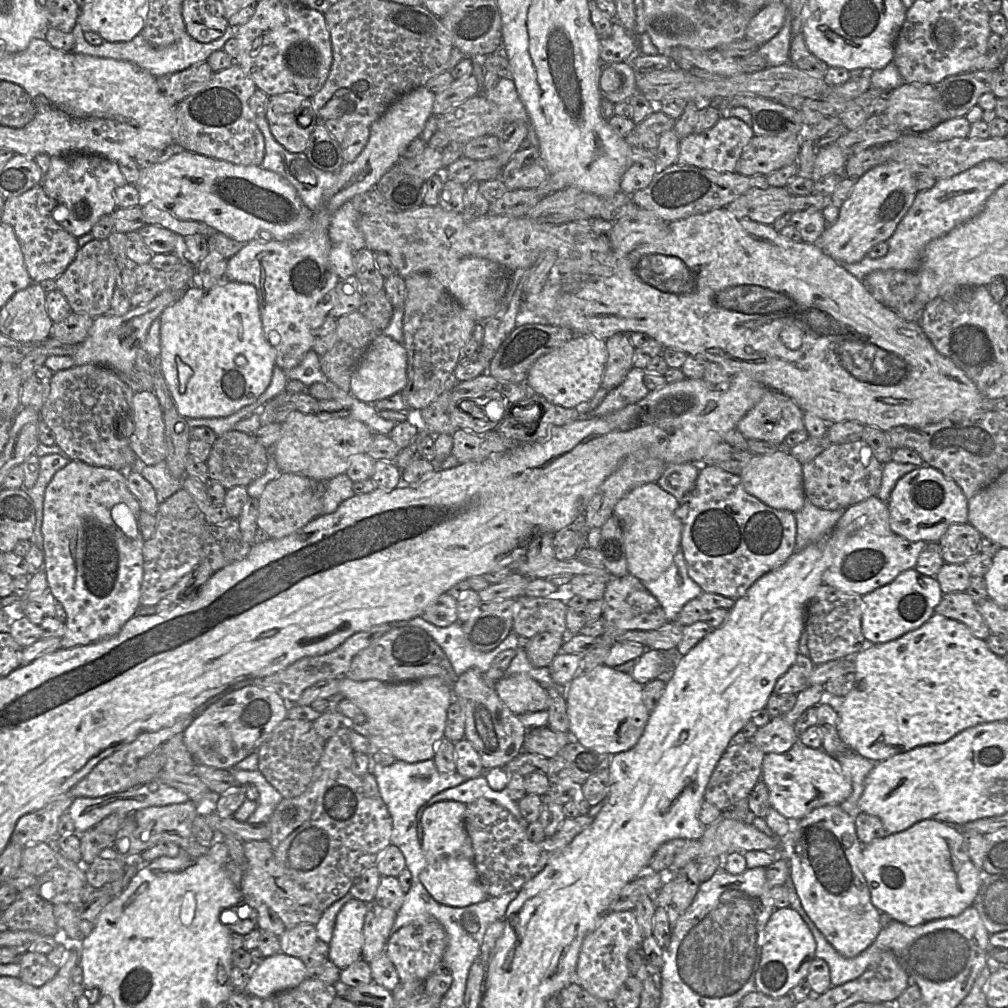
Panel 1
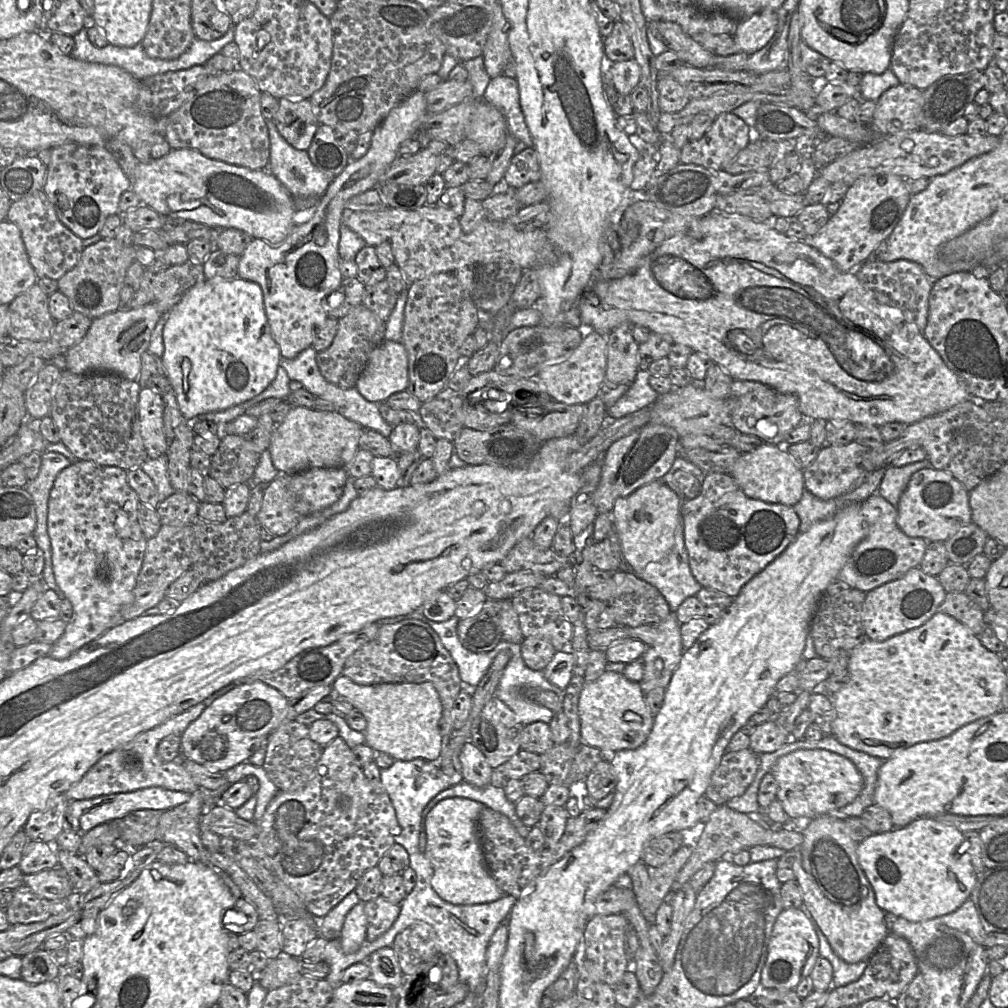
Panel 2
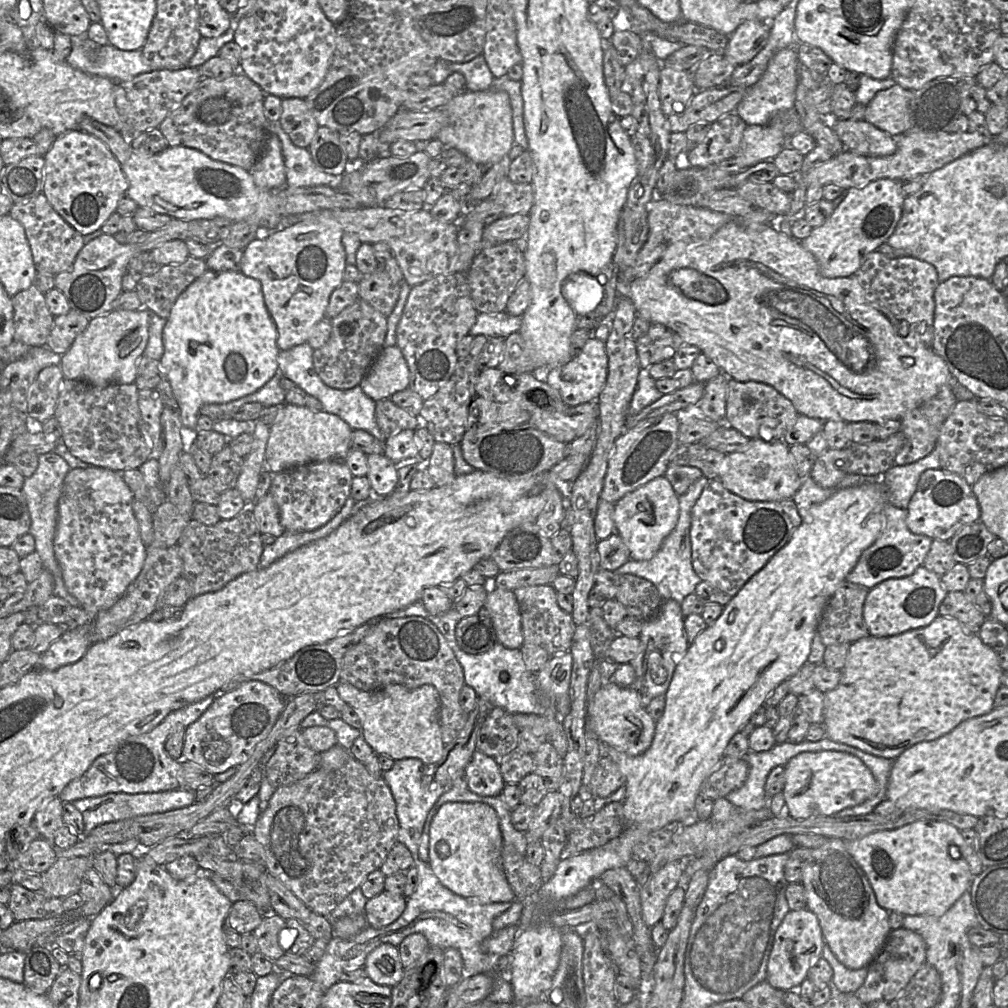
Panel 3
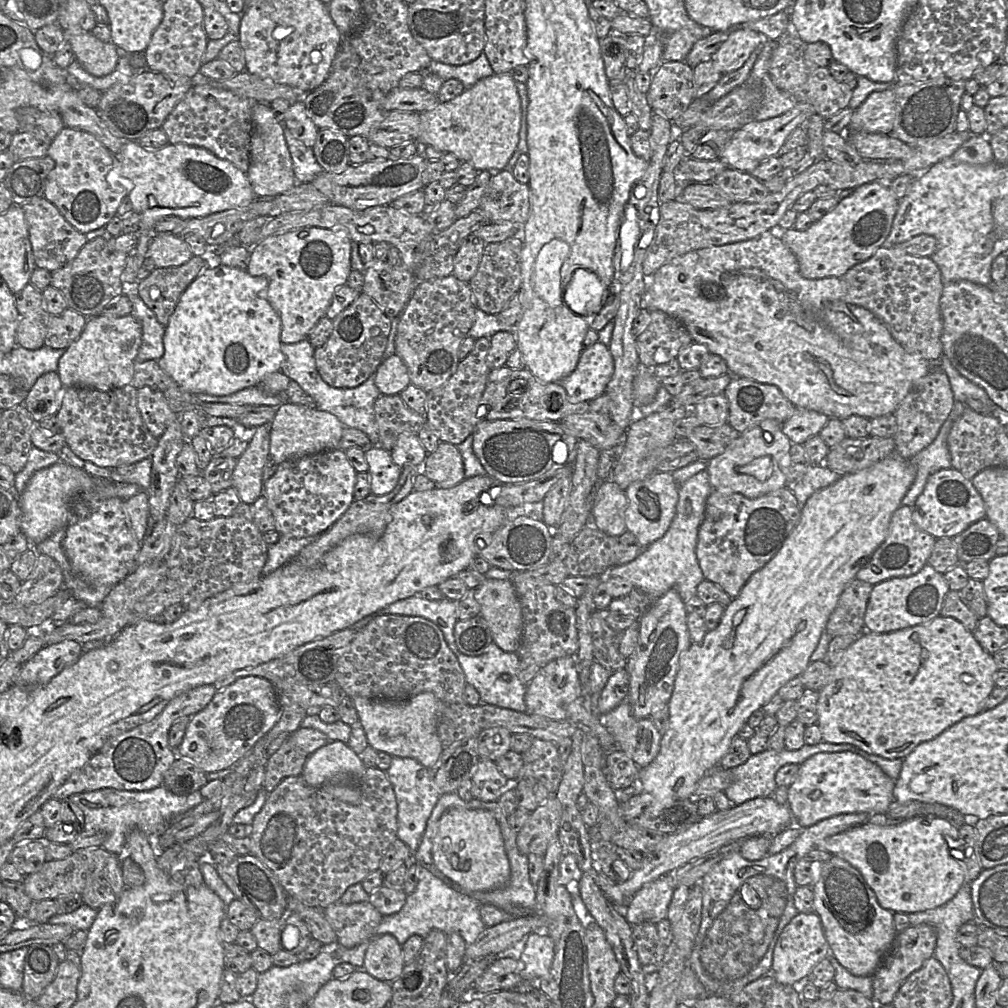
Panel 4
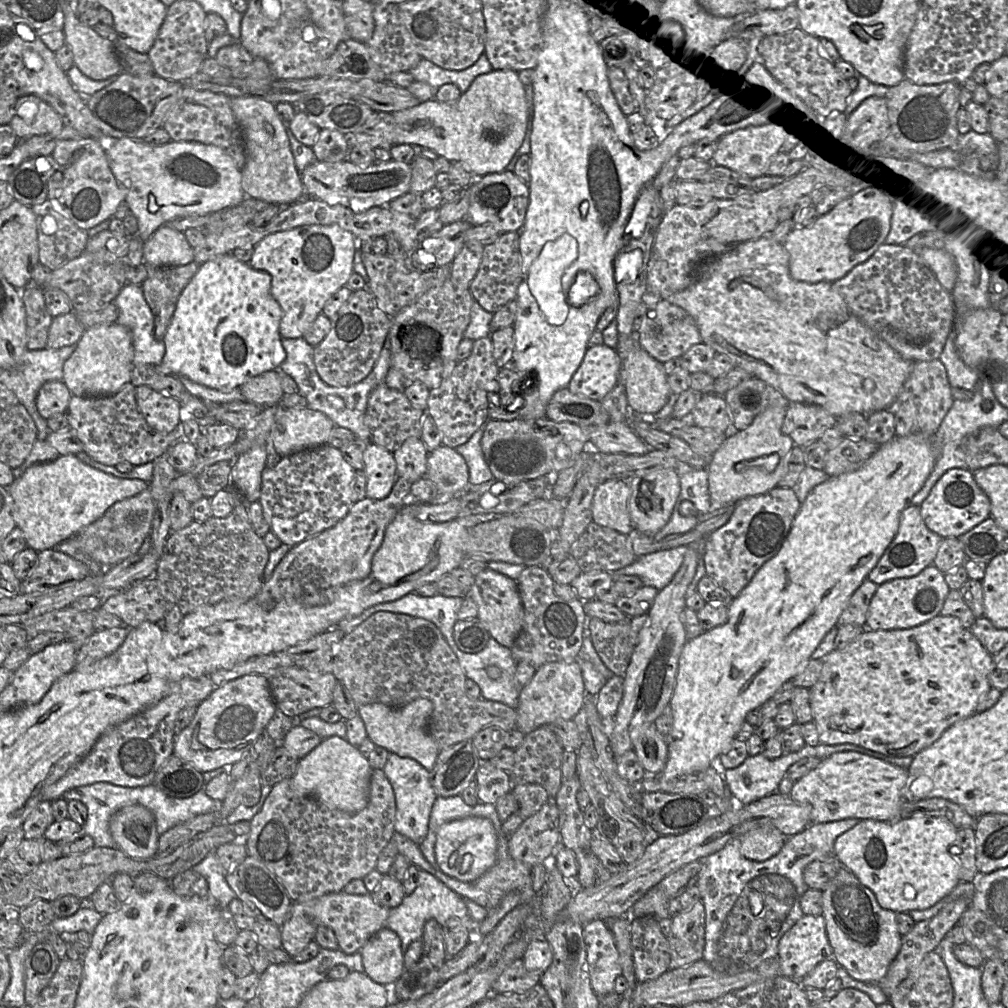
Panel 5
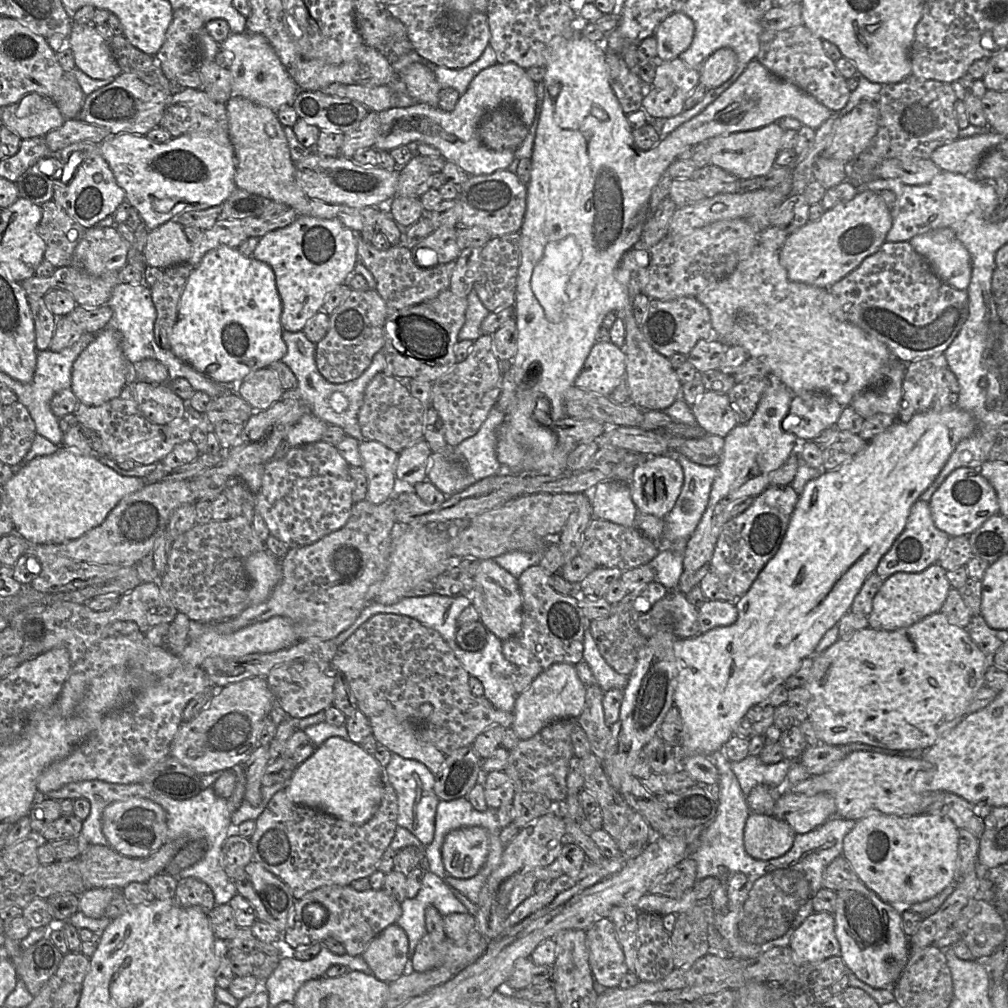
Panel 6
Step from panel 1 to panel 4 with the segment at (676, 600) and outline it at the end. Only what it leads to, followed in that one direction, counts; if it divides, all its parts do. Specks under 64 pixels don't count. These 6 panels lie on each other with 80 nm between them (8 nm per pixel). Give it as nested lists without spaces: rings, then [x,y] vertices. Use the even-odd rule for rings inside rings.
[[[707,470],[697,473],[679,485],[676,514],[666,534],[645,548],[632,561],[614,566],[599,577],[621,577],[630,581],[635,588],[643,590],[651,599],[661,597],[670,589],[676,590],[684,603],[696,595],[697,586],[704,579],[696,557],[698,530],[704,519],[707,498],[712,490]]]

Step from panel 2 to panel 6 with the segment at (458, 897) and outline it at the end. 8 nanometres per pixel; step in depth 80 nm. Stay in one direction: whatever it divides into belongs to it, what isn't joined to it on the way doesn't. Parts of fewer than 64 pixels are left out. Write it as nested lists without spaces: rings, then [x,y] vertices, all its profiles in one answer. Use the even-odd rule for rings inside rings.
[[[479,826],[452,830],[445,836],[441,851],[448,874],[458,879],[471,878],[487,859],[488,831]]]

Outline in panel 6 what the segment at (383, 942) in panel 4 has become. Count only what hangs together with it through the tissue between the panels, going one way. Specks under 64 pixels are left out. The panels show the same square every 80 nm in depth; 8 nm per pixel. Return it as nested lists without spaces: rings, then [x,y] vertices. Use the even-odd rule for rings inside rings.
[[[392,924],[371,941],[362,957],[378,980],[390,983],[404,974],[408,949],[406,932]]]

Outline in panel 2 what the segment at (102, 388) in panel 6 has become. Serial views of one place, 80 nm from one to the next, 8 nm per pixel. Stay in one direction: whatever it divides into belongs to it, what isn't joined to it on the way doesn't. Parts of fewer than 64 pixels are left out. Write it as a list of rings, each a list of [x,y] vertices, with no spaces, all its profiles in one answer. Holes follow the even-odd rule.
[[[152,302],[139,308],[119,308],[95,318],[82,340],[65,353],[66,369],[75,374],[115,373],[136,380],[140,373],[141,354],[146,351],[151,333],[161,313]]]

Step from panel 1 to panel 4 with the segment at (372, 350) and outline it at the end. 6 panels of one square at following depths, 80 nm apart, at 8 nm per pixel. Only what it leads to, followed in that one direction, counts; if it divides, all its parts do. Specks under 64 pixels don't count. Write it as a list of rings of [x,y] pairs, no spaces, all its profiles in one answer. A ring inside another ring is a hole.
[[[397,354],[382,360],[374,373],[374,381],[381,395],[399,394],[410,384],[407,367]]]

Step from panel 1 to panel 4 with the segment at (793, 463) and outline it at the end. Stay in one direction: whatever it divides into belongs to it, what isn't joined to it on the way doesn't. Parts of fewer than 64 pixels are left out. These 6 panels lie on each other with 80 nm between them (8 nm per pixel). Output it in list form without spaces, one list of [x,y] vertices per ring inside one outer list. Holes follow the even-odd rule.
[[[774,419],[763,420],[758,425],[741,433],[722,454],[712,458],[708,462],[707,468],[710,474],[712,489],[723,494],[739,493],[749,499],[755,499],[787,487],[788,482],[785,474],[785,461],[792,446],[792,442],[784,434],[782,426],[783,424]],[[764,456],[769,456],[772,460],[772,474],[766,480],[761,481],[753,475],[739,472],[739,468]]]

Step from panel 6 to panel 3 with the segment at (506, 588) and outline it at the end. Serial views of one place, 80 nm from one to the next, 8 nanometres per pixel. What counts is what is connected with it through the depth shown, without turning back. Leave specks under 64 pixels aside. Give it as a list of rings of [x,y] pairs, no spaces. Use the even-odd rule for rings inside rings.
[[[489,587],[484,607],[490,614],[497,642],[509,649],[523,645],[521,612],[514,592]]]

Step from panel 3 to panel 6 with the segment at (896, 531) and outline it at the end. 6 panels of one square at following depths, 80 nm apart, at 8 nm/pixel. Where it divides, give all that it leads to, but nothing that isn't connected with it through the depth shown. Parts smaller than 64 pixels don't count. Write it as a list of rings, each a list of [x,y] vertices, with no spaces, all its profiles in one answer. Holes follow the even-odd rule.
[[[917,500],[911,507],[904,530],[880,559],[875,573],[882,579],[887,579],[897,572],[922,572],[937,563],[949,539],[947,533],[935,526],[929,502]]]

